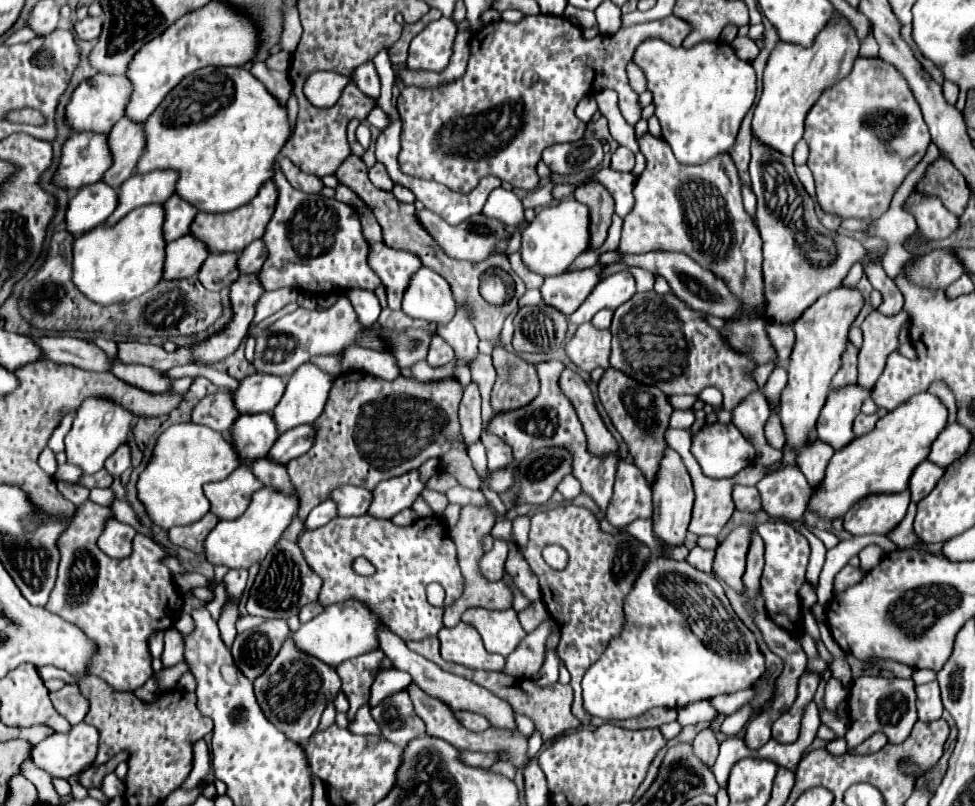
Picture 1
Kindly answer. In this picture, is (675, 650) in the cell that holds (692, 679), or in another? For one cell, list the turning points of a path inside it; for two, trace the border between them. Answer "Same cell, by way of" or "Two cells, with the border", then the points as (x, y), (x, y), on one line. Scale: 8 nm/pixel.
Same cell, by way of (687, 657)

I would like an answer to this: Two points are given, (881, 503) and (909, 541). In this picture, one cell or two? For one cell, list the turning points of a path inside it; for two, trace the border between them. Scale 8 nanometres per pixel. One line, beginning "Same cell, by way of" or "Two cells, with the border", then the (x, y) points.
Two cells, with the border (887, 537), (902, 522), (911, 503)

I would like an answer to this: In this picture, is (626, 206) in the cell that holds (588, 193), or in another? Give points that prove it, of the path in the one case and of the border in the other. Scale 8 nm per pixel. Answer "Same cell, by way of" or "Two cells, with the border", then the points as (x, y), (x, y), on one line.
Two cells, with the border (585, 183), (597, 181), (603, 184), (604, 188), (608, 189), (608, 192), (614, 199), (615, 212)

